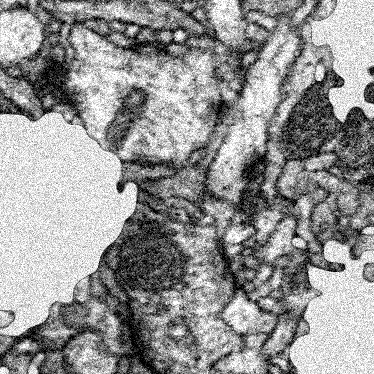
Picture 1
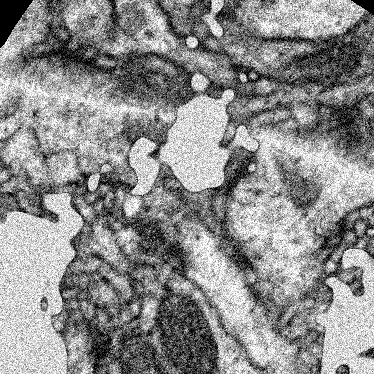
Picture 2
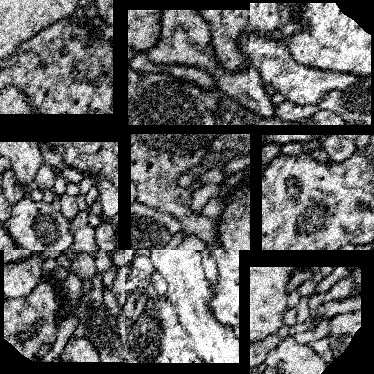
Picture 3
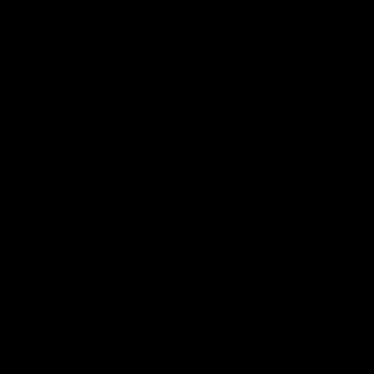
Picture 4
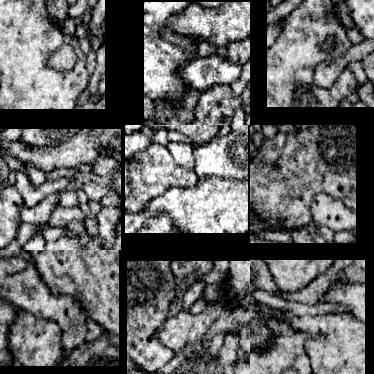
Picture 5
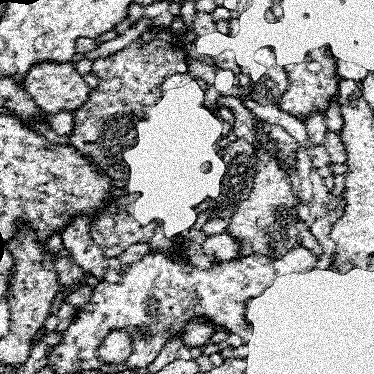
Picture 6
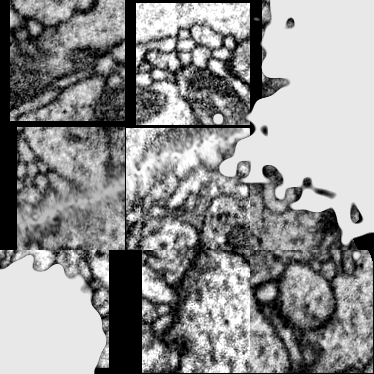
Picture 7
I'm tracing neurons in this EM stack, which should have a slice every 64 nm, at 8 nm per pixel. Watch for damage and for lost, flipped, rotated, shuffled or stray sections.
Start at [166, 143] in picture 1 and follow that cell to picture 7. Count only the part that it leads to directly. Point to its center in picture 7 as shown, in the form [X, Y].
[99, 225]

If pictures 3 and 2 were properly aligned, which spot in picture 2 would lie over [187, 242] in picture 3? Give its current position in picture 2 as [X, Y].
[200, 238]

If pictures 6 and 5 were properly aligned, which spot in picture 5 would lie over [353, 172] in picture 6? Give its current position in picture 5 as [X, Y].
[103, 228]

